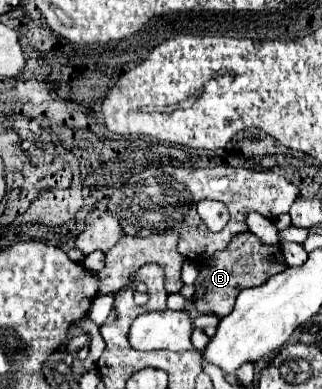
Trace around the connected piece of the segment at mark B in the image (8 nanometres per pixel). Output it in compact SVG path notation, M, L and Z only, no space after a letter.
M246 231L236 237L232 237L226 251L214 253L210 259L206 259L200 267L198 279L196 279L196 293L194 293L194 307L200 313L212 313L218 317L226 317L234 303L236 295L244 287L256 287L268 281L272 275L284 271L288 265L284 261L280 245L264 245L260 239L256 239L254 233Z

